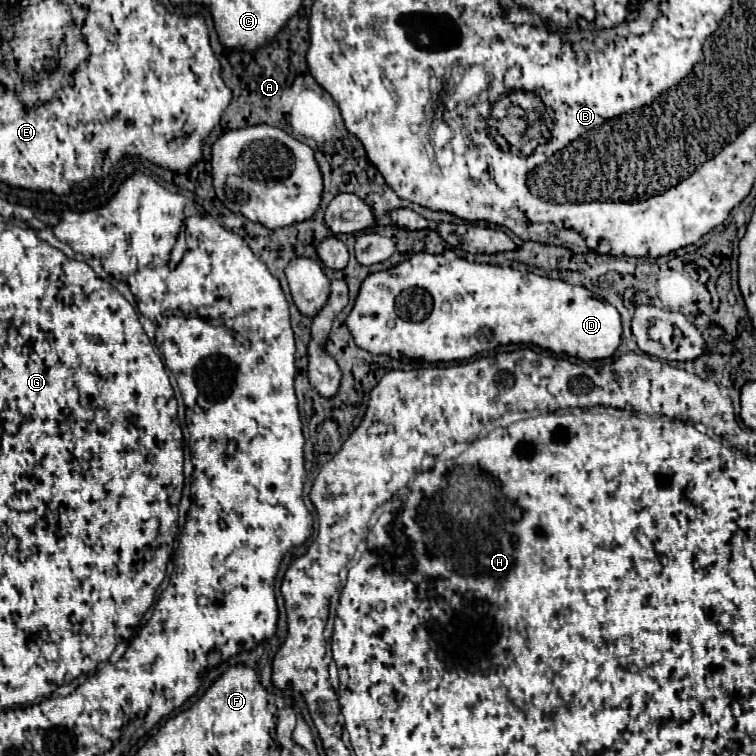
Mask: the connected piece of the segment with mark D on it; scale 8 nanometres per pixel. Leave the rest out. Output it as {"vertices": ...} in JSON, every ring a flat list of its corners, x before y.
{"vertices":[[415,254,391,270,369,274,351,314,347,328,359,348,373,354,401,356,437,364,453,360,469,360,471,356,493,350,505,344,537,344,557,354,577,356,579,360,605,360,611,358,621,344,621,316,615,306,598,300,583,286,571,286,563,280,551,280,537,274,523,274,507,266,489,266,469,262,465,258,447,260,443,254]]}

